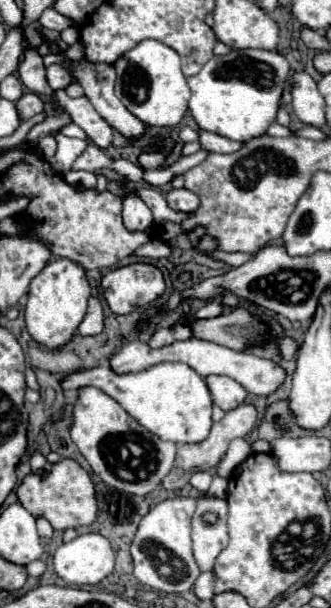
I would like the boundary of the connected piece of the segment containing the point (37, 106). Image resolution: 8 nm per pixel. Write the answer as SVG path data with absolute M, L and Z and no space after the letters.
M24 93L24 95L18 99L18 103L16 103L16 111L18 111L20 119L30 119L30 117L34 117L34 115L38 115L38 113L44 111L44 103L40 101L38 95L34 95L34 93Z

